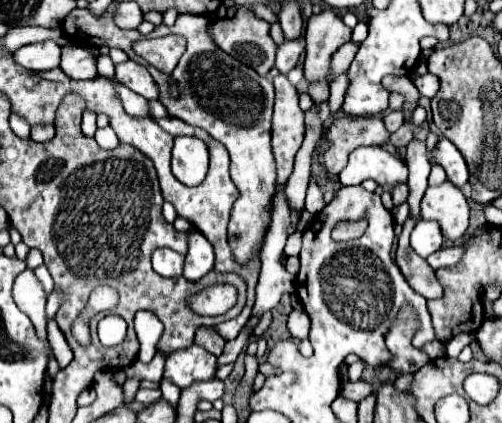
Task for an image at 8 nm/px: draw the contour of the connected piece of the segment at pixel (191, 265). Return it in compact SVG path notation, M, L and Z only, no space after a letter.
M190 229L190 235L192 237L190 237L190 249L186 255L186 265L184 265L184 277L188 281L198 281L212 269L214 251L202 233L198 233L196 229Z

